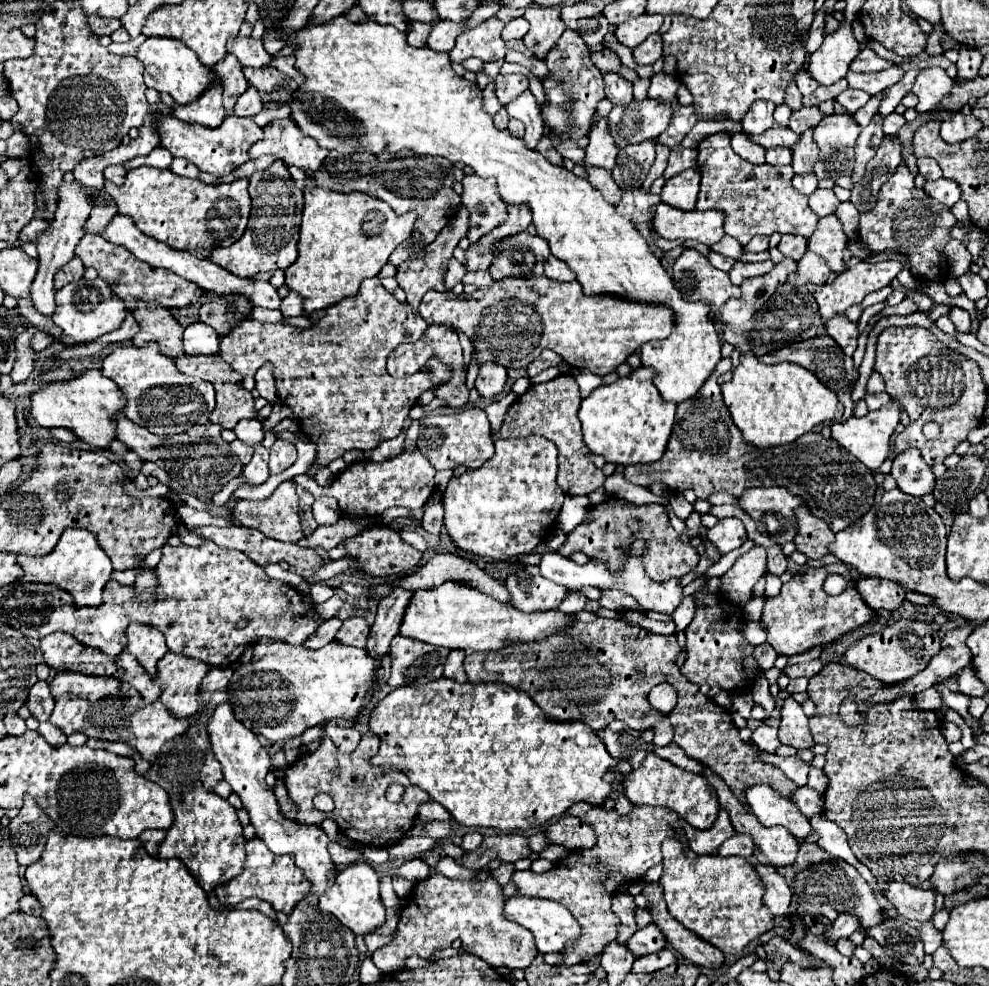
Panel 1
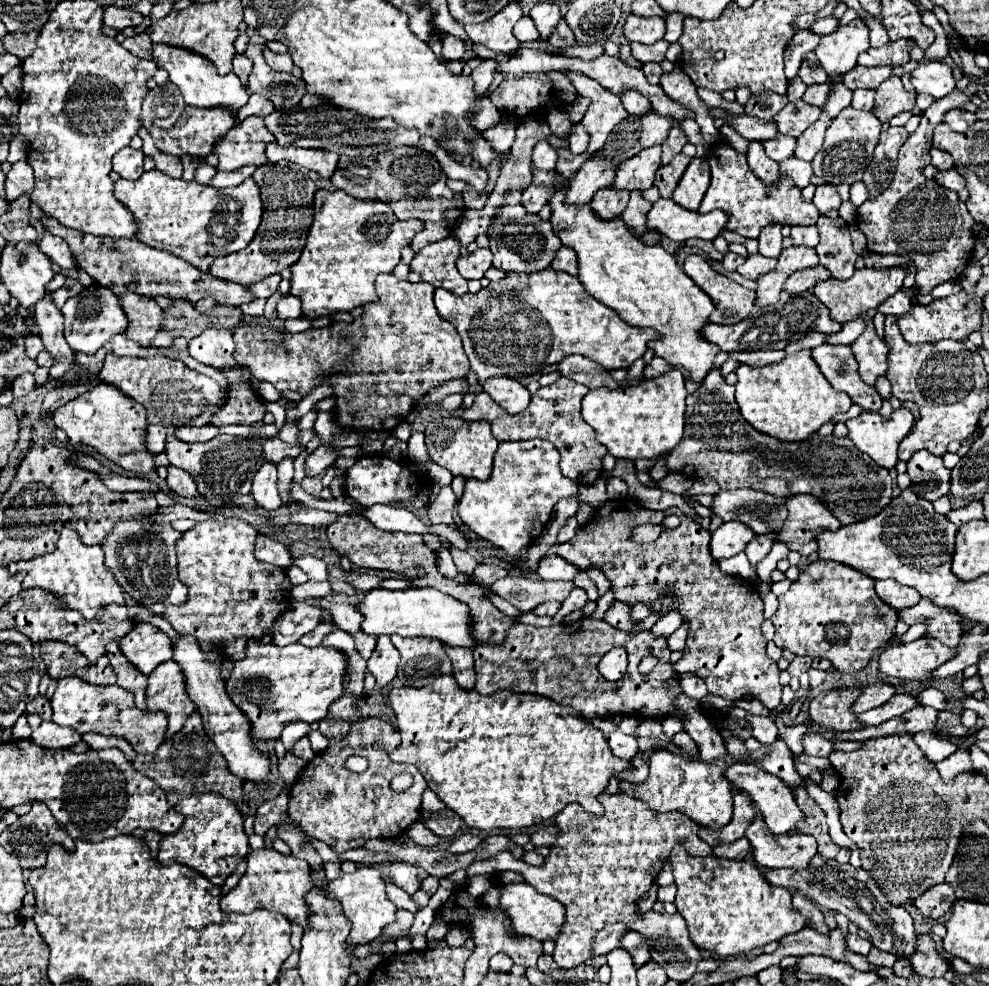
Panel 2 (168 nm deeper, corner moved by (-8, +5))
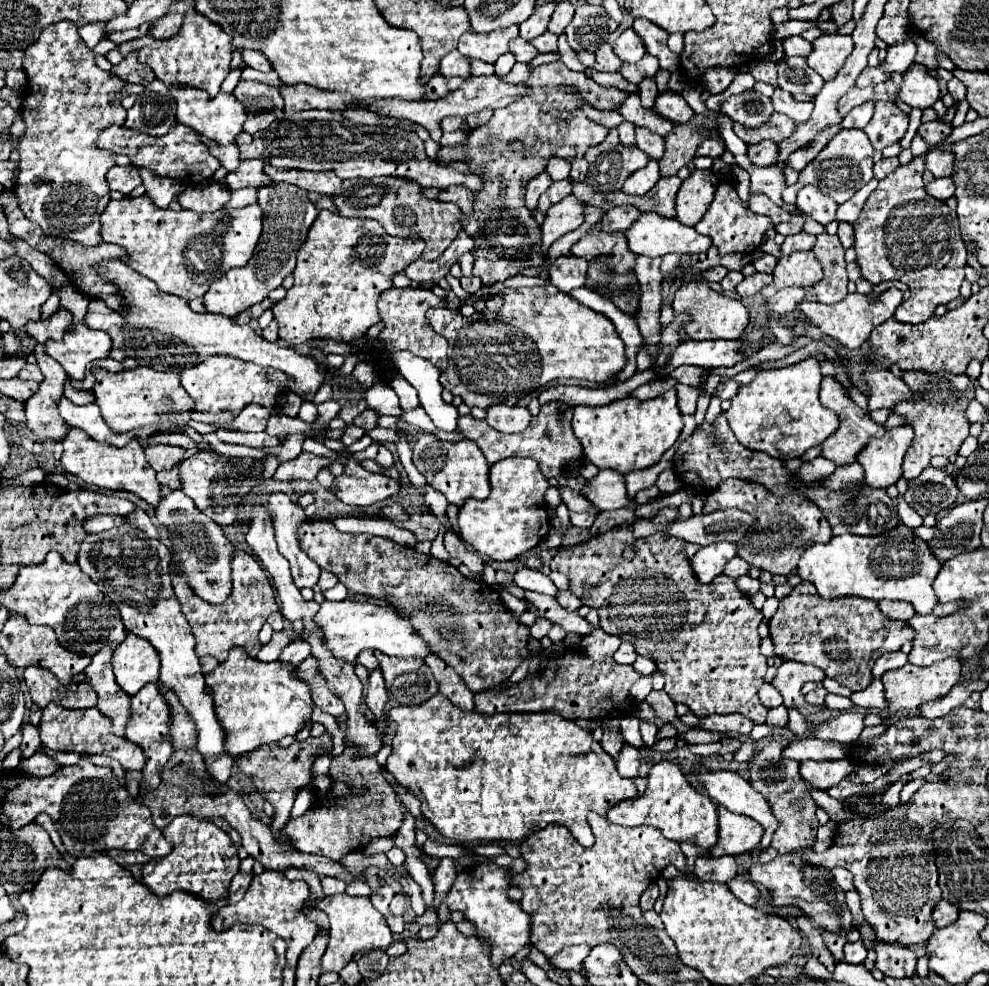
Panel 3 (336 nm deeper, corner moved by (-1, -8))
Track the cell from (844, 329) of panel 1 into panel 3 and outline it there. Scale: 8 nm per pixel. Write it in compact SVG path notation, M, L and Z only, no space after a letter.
M869 365L869 371L863 377L867 379L867 385L869 385L869 411L875 411L875 409L893 409L901 401L913 401L911 389L899 377L895 377L887 369L873 369Z

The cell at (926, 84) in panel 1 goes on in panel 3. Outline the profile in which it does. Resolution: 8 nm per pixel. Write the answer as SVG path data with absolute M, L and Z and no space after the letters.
M915 63L903 73L903 83L899 89L899 99L911 107L927 109L939 99L939 85L937 79L931 75L931 71Z

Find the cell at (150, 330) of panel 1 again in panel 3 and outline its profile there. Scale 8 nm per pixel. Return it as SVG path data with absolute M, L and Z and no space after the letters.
M91 299L89 301L89 311L85 315L85 325L89 329L101 329L101 331L109 333L111 339L113 339L111 359L115 359L115 361L123 361L125 359L123 337L121 337L123 317L117 311L109 309L101 299Z

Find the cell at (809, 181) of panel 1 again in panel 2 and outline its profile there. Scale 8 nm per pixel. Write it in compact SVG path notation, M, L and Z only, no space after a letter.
M788 158L784 162L780 162L780 172L788 172L788 176L794 180L794 184L798 188L806 188L814 176L812 172L812 164L798 160L798 158Z

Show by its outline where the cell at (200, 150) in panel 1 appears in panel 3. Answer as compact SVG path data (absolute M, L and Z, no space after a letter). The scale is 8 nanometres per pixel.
M241 161L237 171L229 173L225 181L229 183L229 189L243 189L243 187L259 189L265 185L273 185L273 179L263 173L263 167L265 167L263 161Z

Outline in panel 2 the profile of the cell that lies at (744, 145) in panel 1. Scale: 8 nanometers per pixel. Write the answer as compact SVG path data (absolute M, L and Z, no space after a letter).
M750 140L750 146L748 146L746 156L748 156L748 164L750 164L750 168L756 172L756 176L760 176L766 184L776 184L776 176L780 174L778 162L770 160L770 158L766 156L762 142Z

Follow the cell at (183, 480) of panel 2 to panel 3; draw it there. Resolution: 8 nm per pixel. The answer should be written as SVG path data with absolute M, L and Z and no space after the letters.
M179 489L171 491L171 495L163 497L155 509L157 521L161 527L169 531L169 537L173 541L171 553L177 557L171 557L169 573L181 573L187 579L187 585L191 591L211 603L221 605L231 595L233 583L231 583L231 557L235 553L235 547L223 533L223 529L213 523L207 515L203 515L199 509L195 509L195 503L181 493Z

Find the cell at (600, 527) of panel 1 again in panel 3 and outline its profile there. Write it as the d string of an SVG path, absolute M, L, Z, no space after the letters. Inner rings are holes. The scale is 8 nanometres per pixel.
M621 527L591 537L589 541L571 549L557 551L551 561L551 569L569 579L571 593L577 595L583 605L599 611L601 629L605 633L621 637L625 643L631 643L637 653L655 659L657 669L665 677L665 691L675 703L687 705L697 717L707 717L713 713L739 713L753 723L765 723L767 709L757 697L767 671L767 659L759 651L761 637L757 633L763 613L751 605L749 595L739 591L735 579L731 577L721 575L709 585L701 585L689 569L689 559L683 555L685 545L685 541L677 537L665 537L663 533L633 539L631 527ZM627 547L637 551L633 559L623 557Z

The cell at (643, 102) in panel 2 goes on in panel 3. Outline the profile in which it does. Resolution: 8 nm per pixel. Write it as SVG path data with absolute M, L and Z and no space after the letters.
M637 129L637 147L649 155L653 161L661 161L665 153L665 141L661 135L651 133L649 129Z

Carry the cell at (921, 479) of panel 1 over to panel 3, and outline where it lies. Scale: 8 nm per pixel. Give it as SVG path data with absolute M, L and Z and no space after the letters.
M927 467L917 479L909 483L909 489L903 499L909 503L913 511L925 517L941 515L943 511L951 509L957 501L957 495L959 489L949 473L935 467Z

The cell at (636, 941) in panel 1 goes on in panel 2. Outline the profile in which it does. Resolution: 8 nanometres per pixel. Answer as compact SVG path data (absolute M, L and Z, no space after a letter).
M626 932L622 936L622 948L626 948L632 958L636 960L636 966L642 966L644 962L650 960L650 944L640 932Z

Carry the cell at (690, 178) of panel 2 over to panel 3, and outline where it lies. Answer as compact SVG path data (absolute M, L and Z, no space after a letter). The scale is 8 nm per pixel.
M695 169L681 185L677 193L677 219L683 225L693 227L709 209L717 191L719 177L711 169Z

